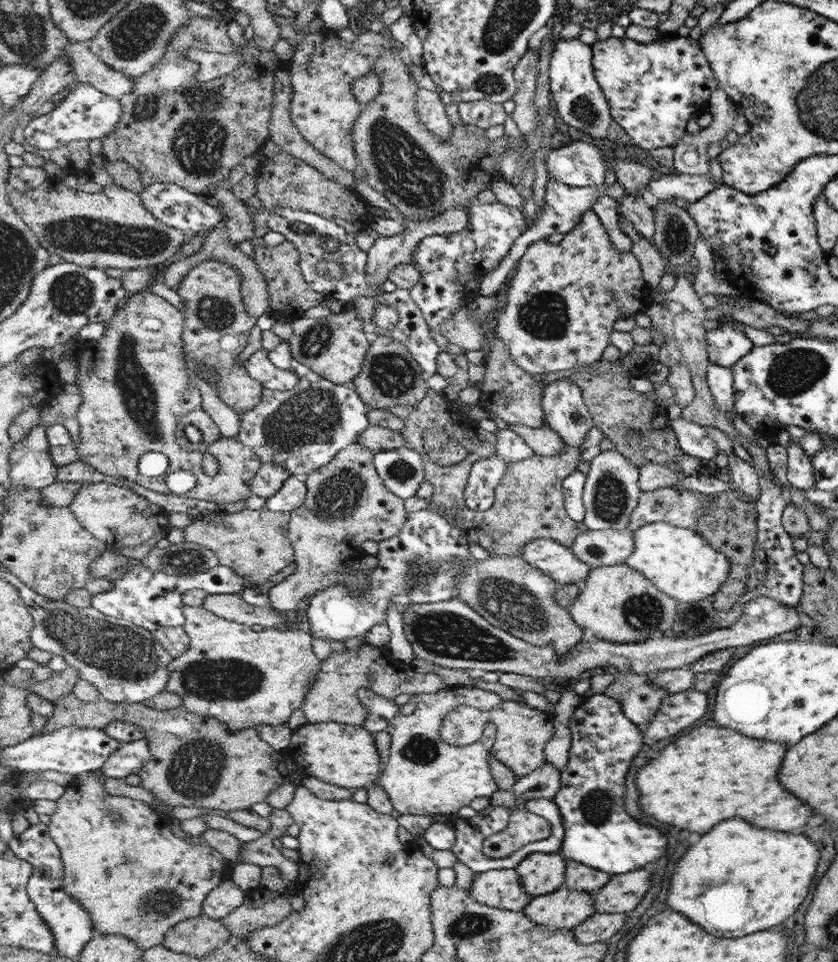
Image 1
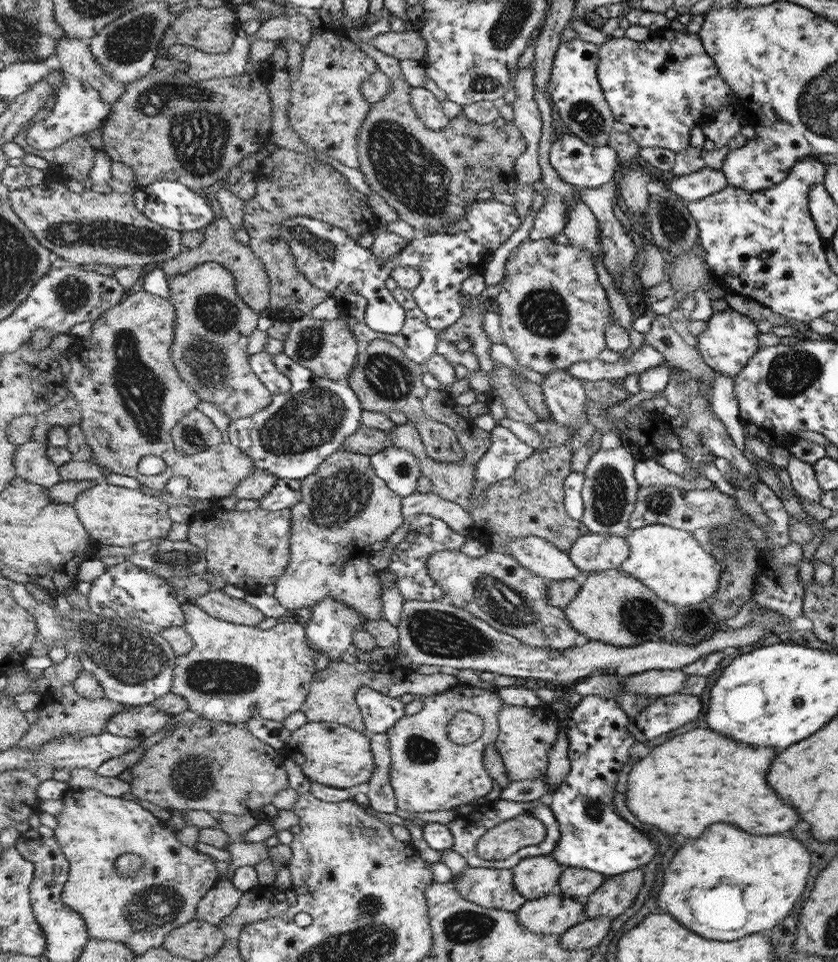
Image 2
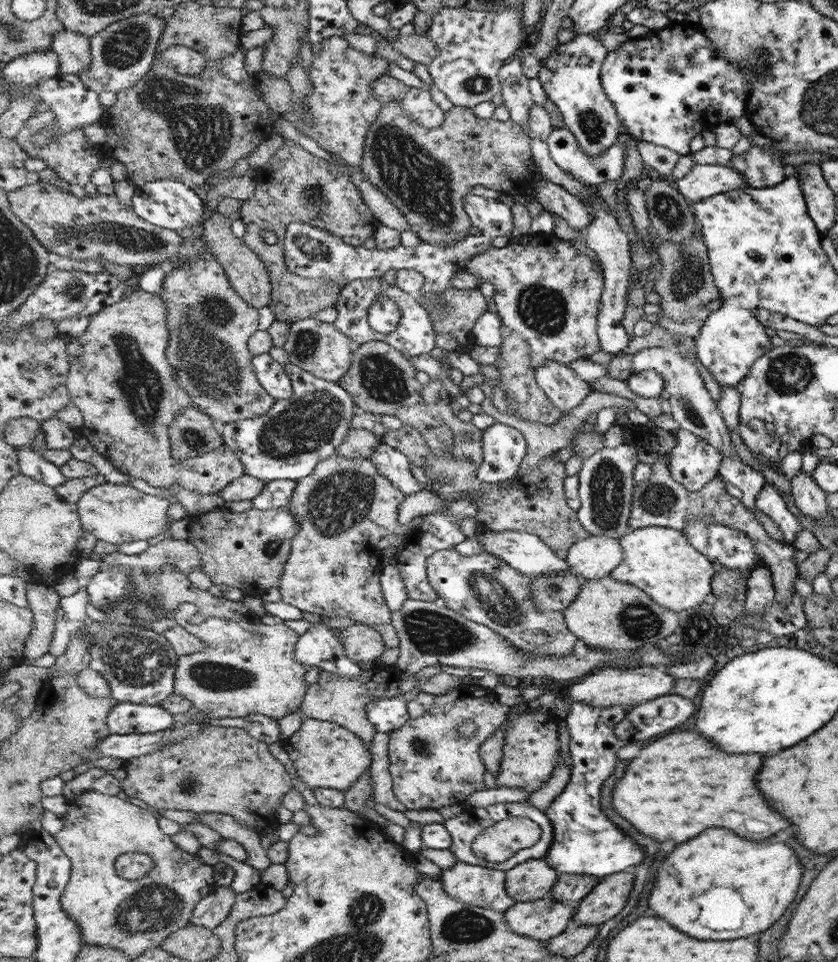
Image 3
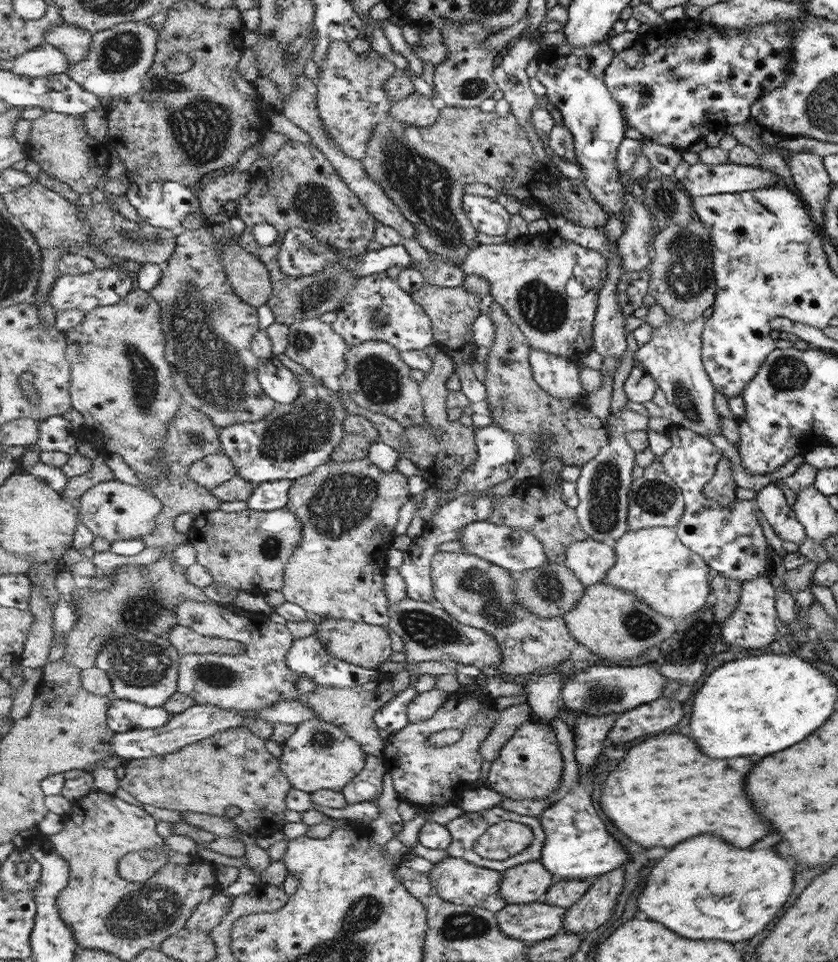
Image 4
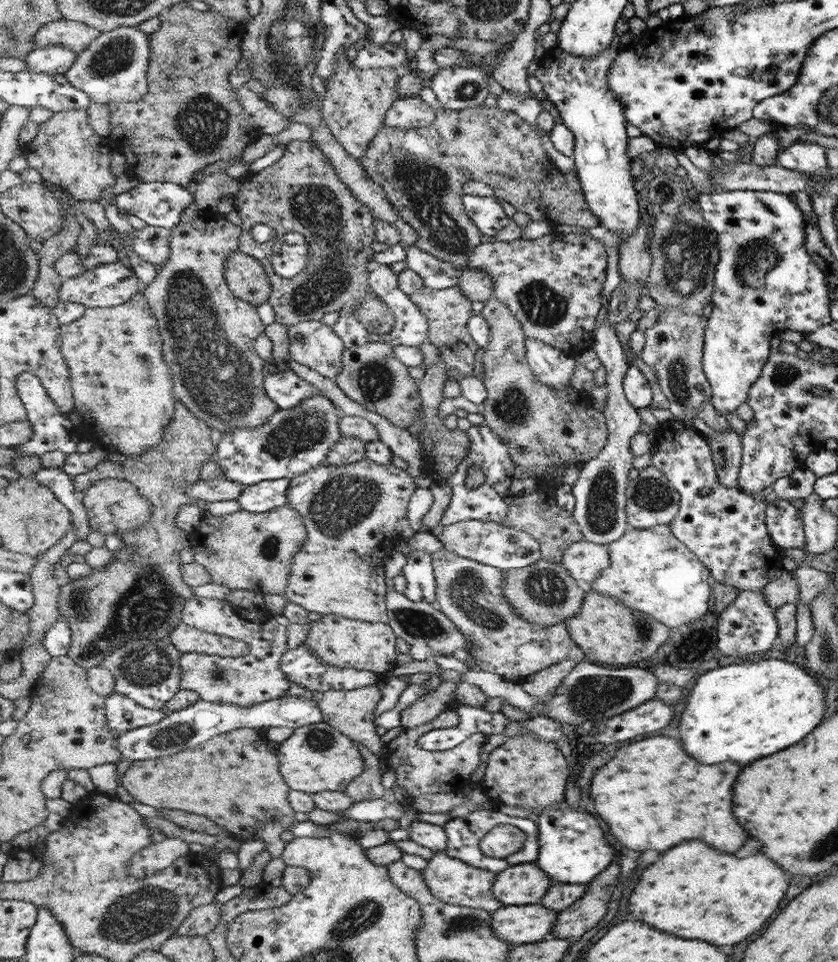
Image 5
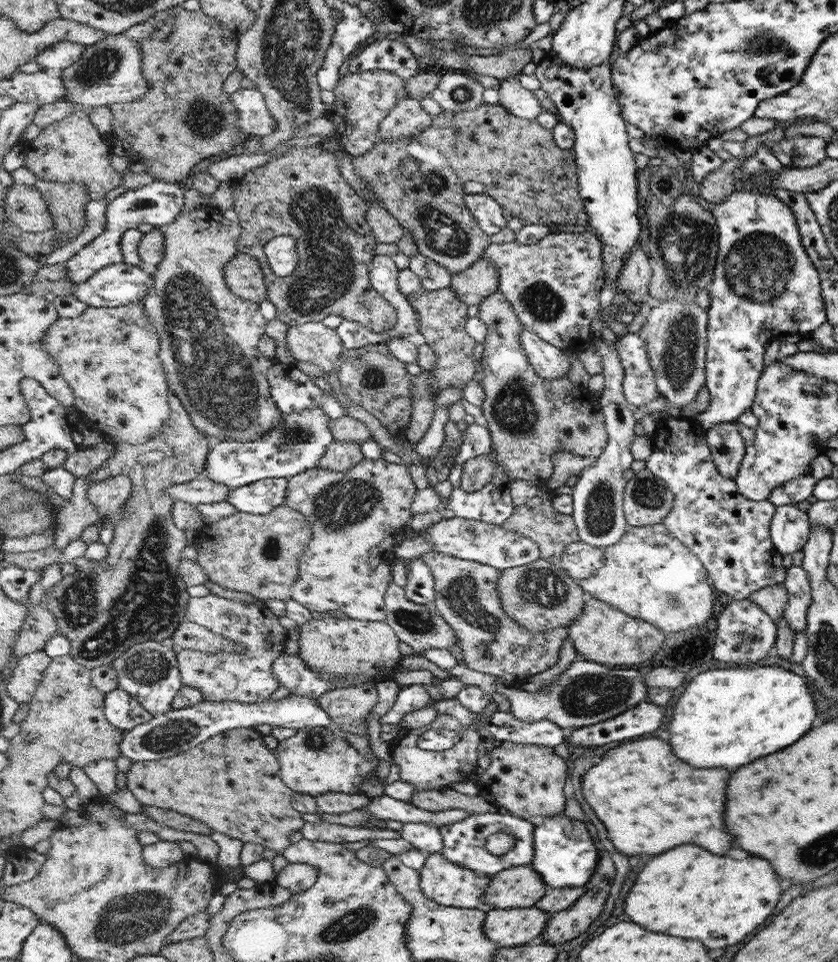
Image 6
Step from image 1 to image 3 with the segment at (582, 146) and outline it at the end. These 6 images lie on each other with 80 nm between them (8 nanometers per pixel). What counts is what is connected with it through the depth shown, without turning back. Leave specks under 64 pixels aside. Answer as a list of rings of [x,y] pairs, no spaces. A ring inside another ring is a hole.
[[[566,127],[555,128],[546,141],[556,166],[560,166],[582,184],[599,185],[606,180],[619,180],[624,172],[624,144],[611,146],[598,157],[590,157],[582,151],[573,131]]]

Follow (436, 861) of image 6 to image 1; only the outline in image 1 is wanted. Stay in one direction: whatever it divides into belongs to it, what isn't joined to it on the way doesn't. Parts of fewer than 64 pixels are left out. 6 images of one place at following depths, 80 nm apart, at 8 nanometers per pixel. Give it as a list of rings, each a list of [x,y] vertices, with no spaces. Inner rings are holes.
[[[516,869],[489,870],[475,873],[469,895],[486,906],[520,912],[534,896],[522,887]]]

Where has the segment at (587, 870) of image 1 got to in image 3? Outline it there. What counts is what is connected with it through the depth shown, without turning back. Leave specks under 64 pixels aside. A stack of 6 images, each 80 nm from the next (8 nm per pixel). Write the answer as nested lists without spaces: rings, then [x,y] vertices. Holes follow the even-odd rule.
[[[561,873],[557,878],[556,886],[548,897],[557,899],[562,903],[577,905],[596,886],[599,880],[600,877],[591,874]]]

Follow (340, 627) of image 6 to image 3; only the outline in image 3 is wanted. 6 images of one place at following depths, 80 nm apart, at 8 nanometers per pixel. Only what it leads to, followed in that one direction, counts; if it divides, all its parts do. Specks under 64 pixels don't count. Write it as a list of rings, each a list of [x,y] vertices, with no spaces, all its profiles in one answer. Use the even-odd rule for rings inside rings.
[[[354,624],[348,628],[338,628],[338,637],[346,646],[345,654],[352,662],[372,662],[382,656],[386,644],[372,625]]]

